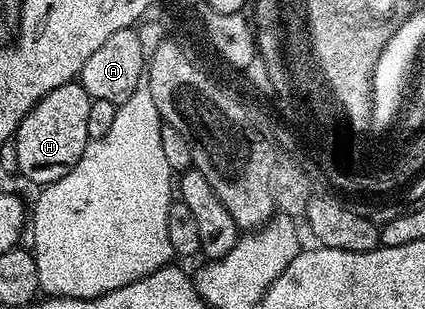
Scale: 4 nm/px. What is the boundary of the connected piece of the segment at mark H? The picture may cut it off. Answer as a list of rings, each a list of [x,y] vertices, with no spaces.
[[[78,81],[58,85],[58,89],[46,93],[46,97],[42,97],[42,101],[38,101],[34,109],[26,113],[16,130],[16,171],[24,174],[30,182],[40,183],[39,185],[47,185],[66,177],[66,173],[74,169],[78,157],[82,157],[88,144],[86,120],[92,100],[92,96],[86,93],[86,89]]]

